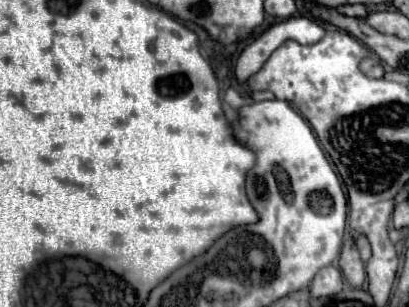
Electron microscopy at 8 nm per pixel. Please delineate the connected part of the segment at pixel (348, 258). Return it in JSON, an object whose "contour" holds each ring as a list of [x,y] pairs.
{"contour":[[[347,239],[343,243],[343,251],[341,251],[341,257],[339,257],[339,267],[341,267],[343,277],[353,287],[361,287],[363,285],[363,281],[365,281],[365,263],[361,261],[353,239]]]}

